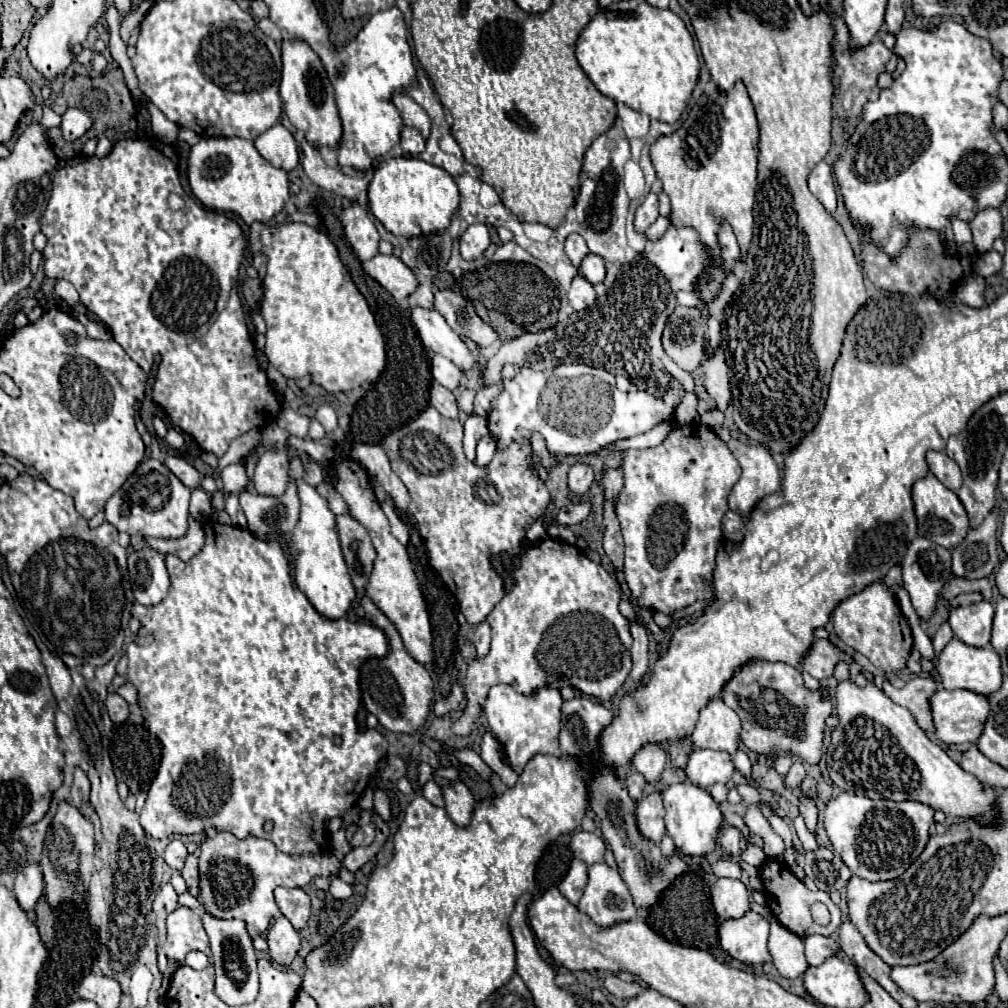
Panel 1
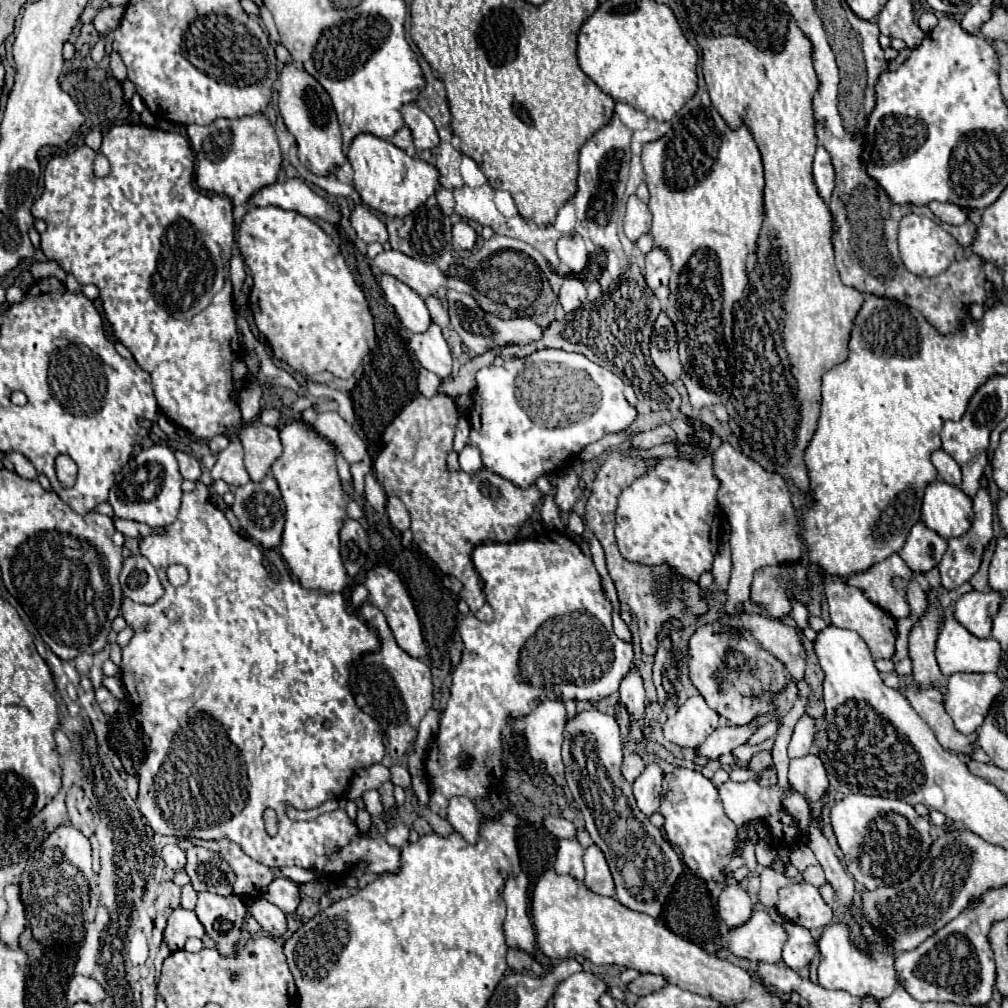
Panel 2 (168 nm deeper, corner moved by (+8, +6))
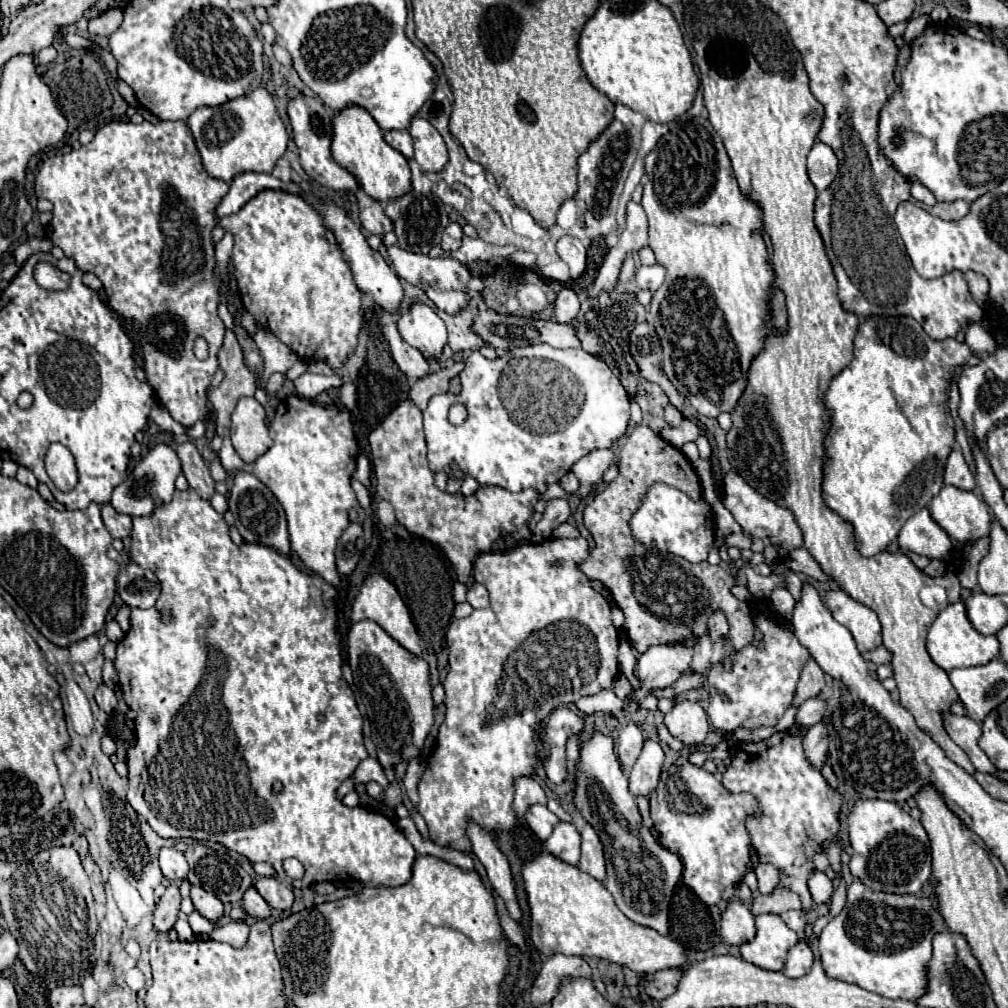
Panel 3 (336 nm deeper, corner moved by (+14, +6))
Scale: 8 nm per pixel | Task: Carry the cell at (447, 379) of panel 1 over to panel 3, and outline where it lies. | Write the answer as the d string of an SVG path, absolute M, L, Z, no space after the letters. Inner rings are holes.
M413 302L409 310L399 316L397 324L405 342L417 348L427 360L435 360L435 356L447 344L443 320L425 302Z

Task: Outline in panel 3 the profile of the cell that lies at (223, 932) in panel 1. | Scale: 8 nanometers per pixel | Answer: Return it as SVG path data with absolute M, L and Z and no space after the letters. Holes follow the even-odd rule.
M193 886L191 888L191 900L195 904L195 910L209 918L213 924L219 922L219 918L223 916L223 902L219 898L215 898L213 894L205 892L201 886Z

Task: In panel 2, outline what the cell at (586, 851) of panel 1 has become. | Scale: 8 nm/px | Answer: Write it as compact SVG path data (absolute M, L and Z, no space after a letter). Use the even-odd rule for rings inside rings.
M549 816L545 822L545 828L555 836L555 838L569 838L575 840L577 838L577 828L573 822L561 818L561 816Z

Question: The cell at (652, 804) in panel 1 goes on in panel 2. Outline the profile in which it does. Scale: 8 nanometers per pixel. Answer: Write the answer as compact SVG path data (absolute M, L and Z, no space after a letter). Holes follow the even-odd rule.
M649 764L639 778L633 782L633 794L637 800L637 808L651 818L651 814L659 812L659 802L661 802L661 780L663 772L657 764Z

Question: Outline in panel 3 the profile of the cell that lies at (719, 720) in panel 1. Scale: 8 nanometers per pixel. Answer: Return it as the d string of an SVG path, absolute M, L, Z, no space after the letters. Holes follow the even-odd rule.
M679 700L671 712L665 714L663 720L673 734L673 738L681 740L685 746L701 744L709 732L709 720L699 702Z

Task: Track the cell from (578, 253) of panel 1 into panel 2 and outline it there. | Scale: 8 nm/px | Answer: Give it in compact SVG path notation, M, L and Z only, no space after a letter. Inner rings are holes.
M579 234L561 236L559 242L557 242L557 254L559 254L559 260L563 264L567 264L573 274L579 274L587 264L585 242L583 242L583 238Z

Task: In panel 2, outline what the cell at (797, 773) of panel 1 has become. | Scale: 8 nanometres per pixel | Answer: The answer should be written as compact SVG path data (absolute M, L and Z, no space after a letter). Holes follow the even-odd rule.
M805 714L797 726L795 726L795 732L791 736L791 742L789 742L789 758L803 758L807 756L811 744L813 744L813 734L815 734L815 720Z

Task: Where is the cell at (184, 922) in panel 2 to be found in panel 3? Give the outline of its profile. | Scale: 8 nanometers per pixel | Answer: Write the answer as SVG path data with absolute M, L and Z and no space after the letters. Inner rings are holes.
M197 910L193 914L189 914L189 924L195 934L211 934L215 930L215 926L207 918L203 918Z

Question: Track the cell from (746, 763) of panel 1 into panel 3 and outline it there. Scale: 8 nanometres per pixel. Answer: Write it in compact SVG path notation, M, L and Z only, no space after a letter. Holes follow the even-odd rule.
M809 660L805 664L805 670L801 672L801 680L797 686L797 696L795 696L795 704L805 702L807 698L813 698L821 692L821 688L825 686L825 672L817 666L815 660Z

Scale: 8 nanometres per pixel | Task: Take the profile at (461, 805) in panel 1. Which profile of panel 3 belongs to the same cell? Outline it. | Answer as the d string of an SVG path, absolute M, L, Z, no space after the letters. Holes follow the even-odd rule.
M469 824L467 834L469 834L471 844L473 844L473 854L485 866L493 888L505 900L511 918L519 922L521 920L521 910L519 910L519 904L517 904L515 884L513 884L513 878L511 878L511 870L509 870L507 858L501 854L501 850L497 848L495 840L481 826Z

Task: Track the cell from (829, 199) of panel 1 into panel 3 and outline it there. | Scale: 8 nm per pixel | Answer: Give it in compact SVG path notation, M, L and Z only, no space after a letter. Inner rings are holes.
M815 142L815 146L811 148L809 156L807 156L807 172L811 182L815 184L815 188L819 192L823 192L837 176L837 156L831 150L831 146L823 144L823 142Z

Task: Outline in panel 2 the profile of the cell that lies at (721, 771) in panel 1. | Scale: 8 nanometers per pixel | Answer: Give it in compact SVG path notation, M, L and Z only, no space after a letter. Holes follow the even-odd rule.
M755 720L749 726L725 726L715 730L715 734L711 734L711 738L707 738L707 742L703 742L697 748L697 754L707 758L707 760L719 760L723 754L733 752L737 746L745 744L747 738L757 730Z

